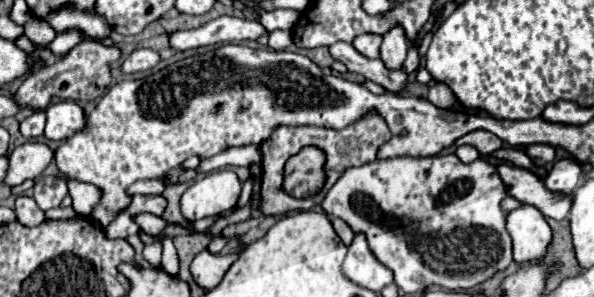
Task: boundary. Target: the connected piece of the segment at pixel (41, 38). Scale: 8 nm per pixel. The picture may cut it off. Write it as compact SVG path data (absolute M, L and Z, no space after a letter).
M32 17L24 25L24 35L32 42L36 42L36 44L48 44L50 40L54 40L56 30L46 21Z

